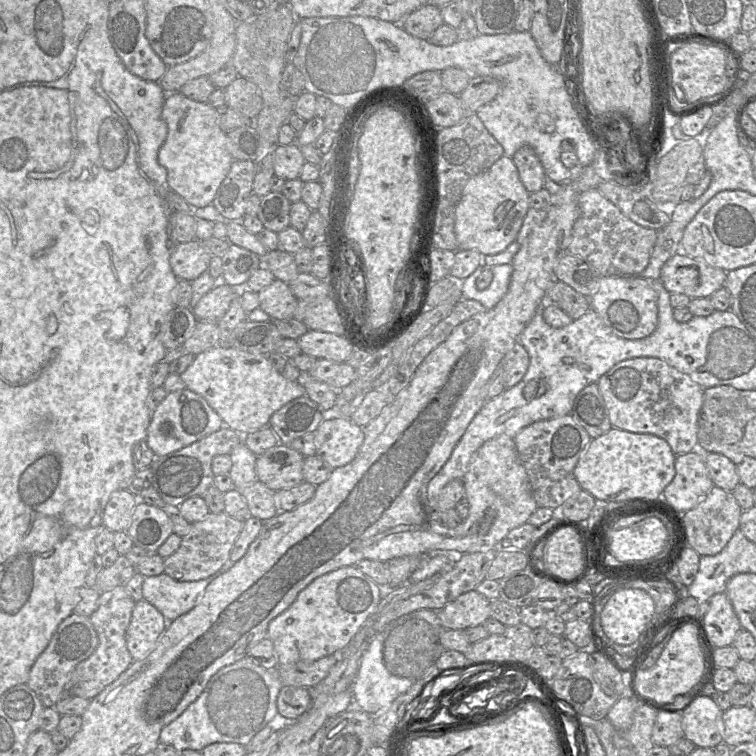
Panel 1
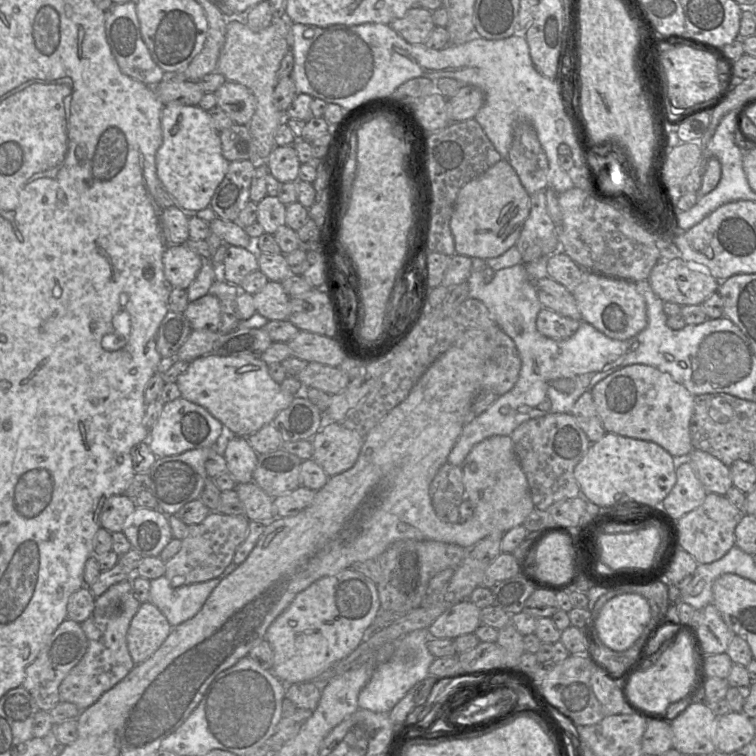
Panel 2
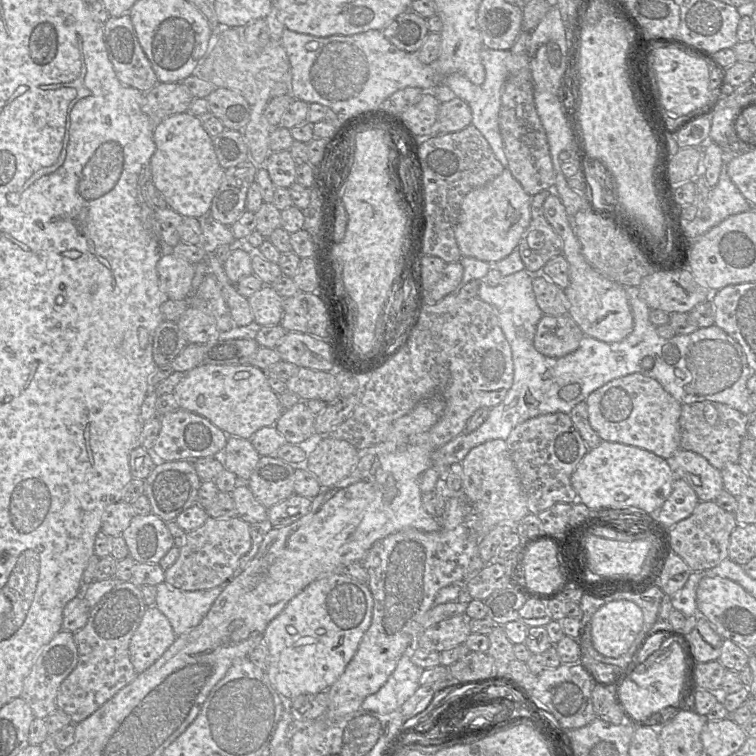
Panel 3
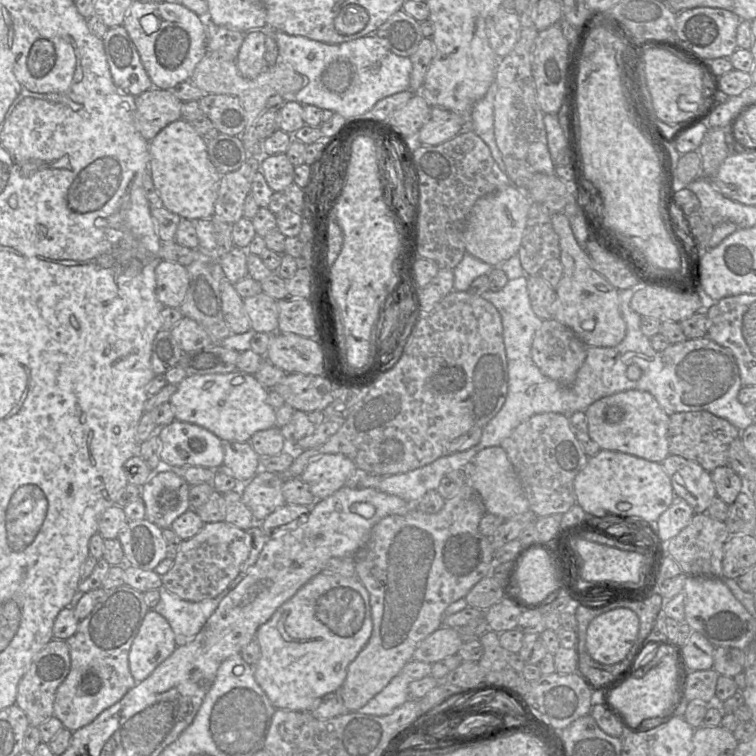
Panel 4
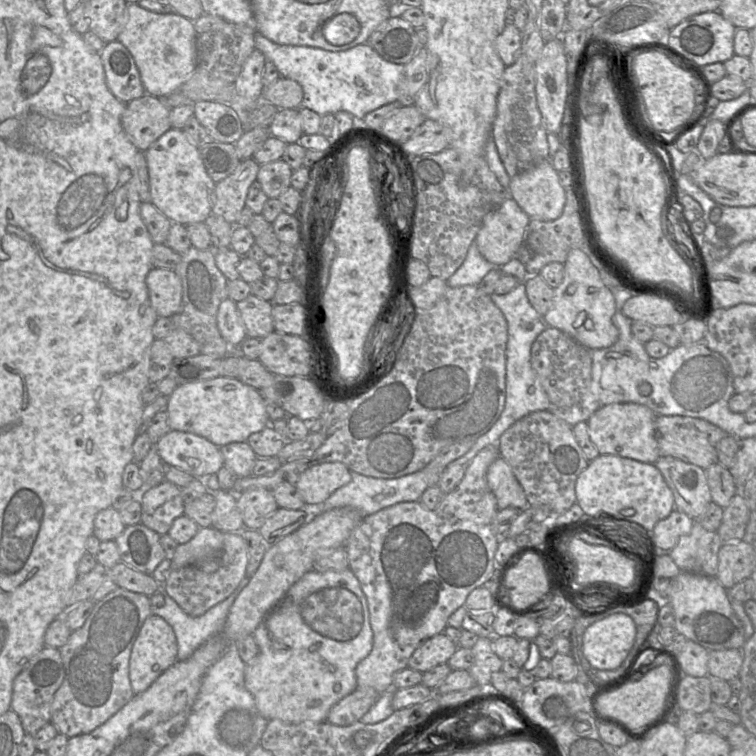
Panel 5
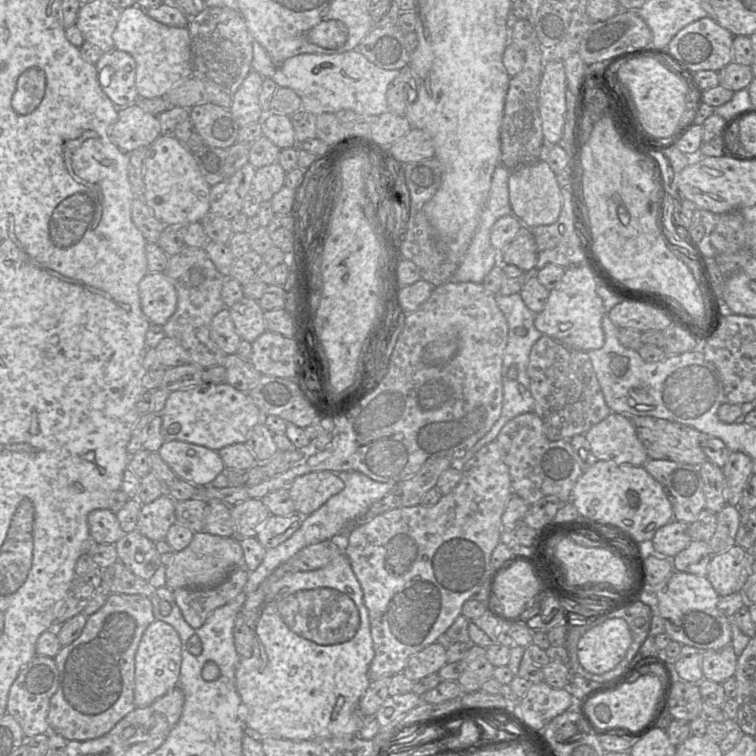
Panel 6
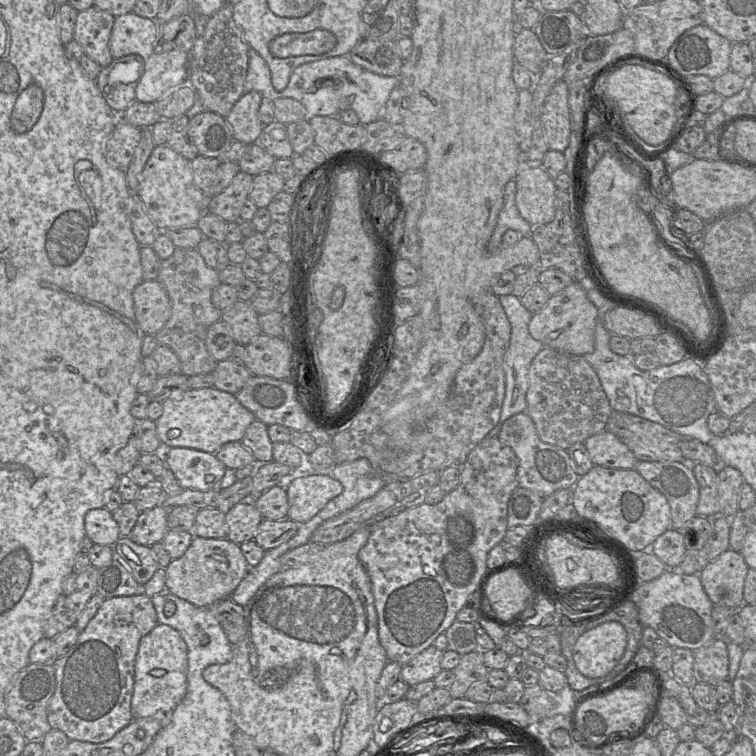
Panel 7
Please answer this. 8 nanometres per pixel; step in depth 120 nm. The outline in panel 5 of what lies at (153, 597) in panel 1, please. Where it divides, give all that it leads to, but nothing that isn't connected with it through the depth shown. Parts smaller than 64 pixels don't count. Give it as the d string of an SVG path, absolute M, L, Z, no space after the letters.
M244 577L230 596L199 617L187 615L167 593L162 593L164 606L151 609L154 615L163 618L172 627L177 641L178 661L188 659L198 647L222 632L233 602L249 579Z

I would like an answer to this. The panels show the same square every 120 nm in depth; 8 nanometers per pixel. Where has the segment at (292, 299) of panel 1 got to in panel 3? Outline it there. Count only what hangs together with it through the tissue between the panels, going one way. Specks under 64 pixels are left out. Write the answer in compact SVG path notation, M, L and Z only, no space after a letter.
M264 285L247 299L257 324L270 326L281 323L284 298L271 285Z

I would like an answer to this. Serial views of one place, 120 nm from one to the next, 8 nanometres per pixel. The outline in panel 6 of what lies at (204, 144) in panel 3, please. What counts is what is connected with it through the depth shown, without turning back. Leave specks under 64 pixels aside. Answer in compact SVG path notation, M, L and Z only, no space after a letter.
M160 135L149 147L144 159L142 199L155 217L166 226L180 226L201 219L210 211L211 186L202 175L194 154L174 135Z

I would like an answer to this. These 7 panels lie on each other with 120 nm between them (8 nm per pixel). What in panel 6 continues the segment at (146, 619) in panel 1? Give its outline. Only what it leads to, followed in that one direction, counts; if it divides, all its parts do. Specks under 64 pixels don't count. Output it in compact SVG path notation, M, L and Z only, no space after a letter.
M154 620L145 630L135 654L134 704L137 708L151 705L173 688L178 687L181 666L181 641L176 630L166 622Z

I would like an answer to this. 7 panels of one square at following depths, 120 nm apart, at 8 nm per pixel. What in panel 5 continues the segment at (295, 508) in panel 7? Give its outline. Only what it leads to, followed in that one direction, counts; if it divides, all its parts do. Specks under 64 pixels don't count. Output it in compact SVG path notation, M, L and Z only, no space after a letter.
M325 462L302 472L295 486L305 504L318 504L350 481L350 470L343 463Z

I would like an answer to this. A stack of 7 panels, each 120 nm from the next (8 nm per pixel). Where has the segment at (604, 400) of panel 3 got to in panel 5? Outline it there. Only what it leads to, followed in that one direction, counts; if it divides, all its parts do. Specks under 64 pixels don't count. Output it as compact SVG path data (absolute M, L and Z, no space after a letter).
M614 403L601 406L588 419L588 434L600 454L630 458L655 464L660 453L655 437L656 415L649 407L636 403Z

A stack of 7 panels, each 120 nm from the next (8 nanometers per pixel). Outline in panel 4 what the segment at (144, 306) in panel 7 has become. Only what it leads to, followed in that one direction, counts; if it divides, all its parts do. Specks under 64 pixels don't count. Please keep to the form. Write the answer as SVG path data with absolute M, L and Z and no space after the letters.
M161 260L155 268L156 296L164 307L178 308L188 289L188 272L185 266Z

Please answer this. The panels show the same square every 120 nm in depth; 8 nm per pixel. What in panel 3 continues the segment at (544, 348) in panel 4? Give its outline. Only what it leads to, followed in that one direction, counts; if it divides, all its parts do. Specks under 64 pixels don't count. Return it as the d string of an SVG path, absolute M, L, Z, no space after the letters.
M543 314L536 327L534 347L547 357L561 358L574 352L583 337L583 332L570 315Z

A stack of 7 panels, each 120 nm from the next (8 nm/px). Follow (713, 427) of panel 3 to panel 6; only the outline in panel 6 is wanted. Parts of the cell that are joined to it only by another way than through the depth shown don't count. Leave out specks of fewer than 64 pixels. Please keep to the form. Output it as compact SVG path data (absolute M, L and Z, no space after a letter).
M650 416L631 417L649 459L700 466L707 460L702 443L710 436L693 427Z

